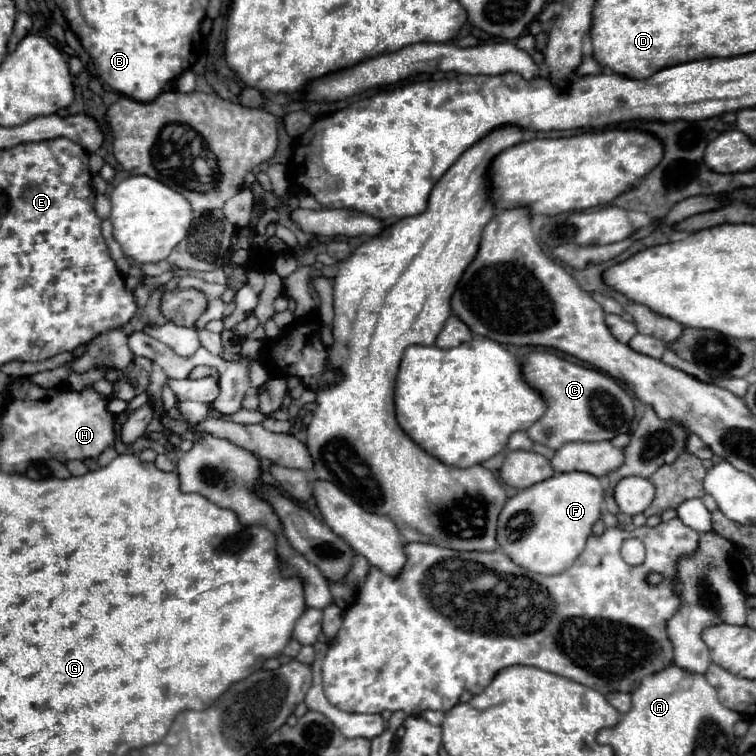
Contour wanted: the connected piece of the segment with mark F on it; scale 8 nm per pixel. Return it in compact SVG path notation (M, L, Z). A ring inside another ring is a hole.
M585 472L555 474L507 500L499 514L497 544L517 566L545 576L561 574L583 552L591 528L601 516L601 502L599 478Z

